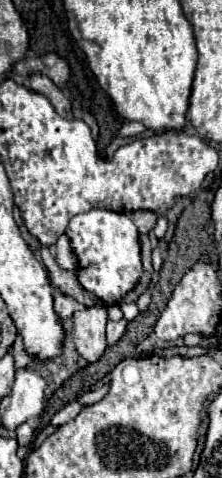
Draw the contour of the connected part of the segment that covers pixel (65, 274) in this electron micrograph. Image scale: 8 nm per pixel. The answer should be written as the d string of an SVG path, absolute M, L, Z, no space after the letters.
M41 247L41 259L43 259L43 263L45 263L47 271L49 271L49 279L51 279L53 289L57 289L57 291L73 297L75 301L79 301L79 303L83 303L83 305L87 305L87 307L99 305L99 301L95 299L95 295L87 293L87 291L79 285L79 281L77 281L77 277L75 277L75 271L65 271L65 269L61 269L61 267L55 263L55 259L51 257L51 253L49 253L47 247Z

